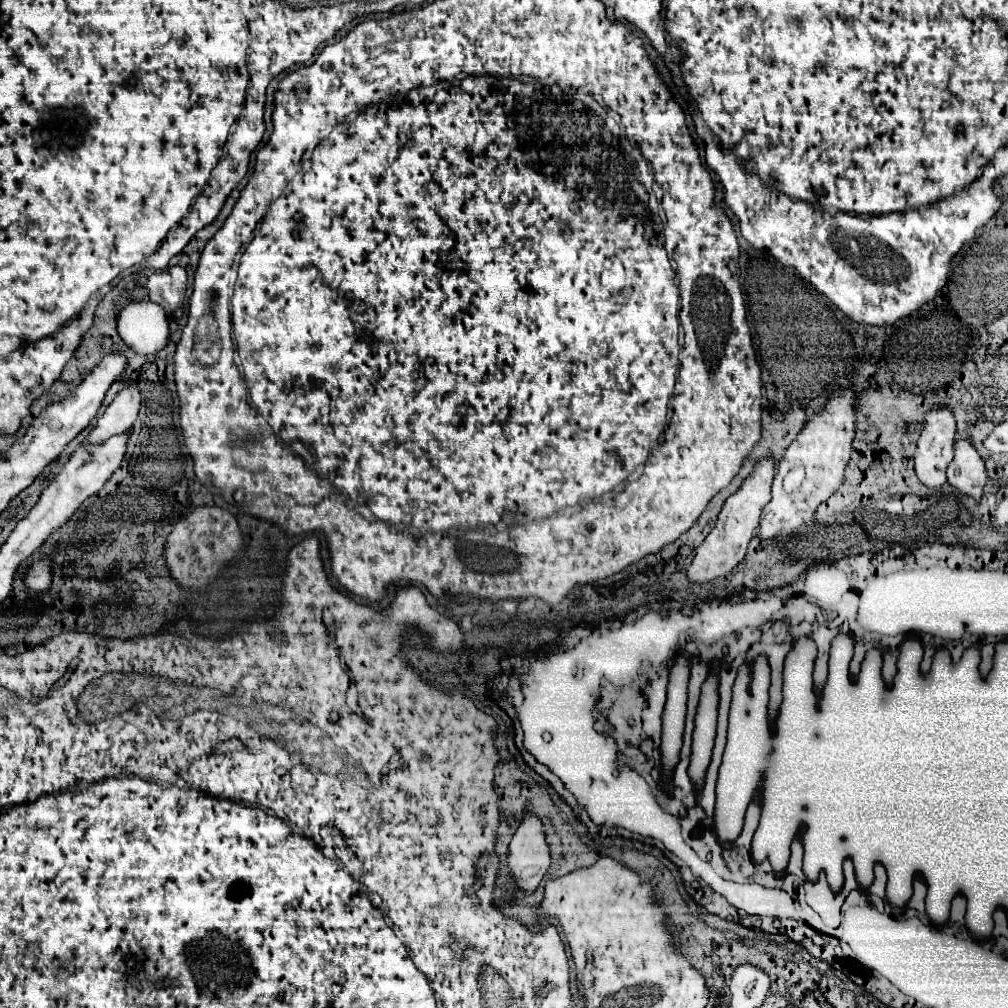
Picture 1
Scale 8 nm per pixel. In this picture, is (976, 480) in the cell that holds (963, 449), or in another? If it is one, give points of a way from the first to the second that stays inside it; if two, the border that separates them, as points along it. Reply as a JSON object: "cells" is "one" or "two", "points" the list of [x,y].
{"cells":"one","points":[[965,465]]}

